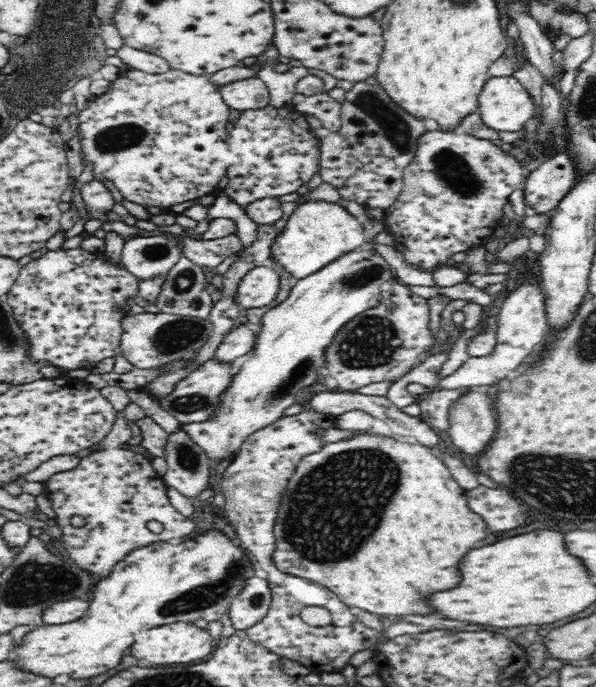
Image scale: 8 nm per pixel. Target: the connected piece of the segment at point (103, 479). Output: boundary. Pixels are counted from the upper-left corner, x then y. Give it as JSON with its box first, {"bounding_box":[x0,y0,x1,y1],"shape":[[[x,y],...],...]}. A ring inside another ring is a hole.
{"bounding_box":[41,411,195,578],"shape":[[[116,411],[112,430],[104,438],[88,447],[90,452],[79,458],[75,468],[52,474],[42,482],[43,493],[41,495],[52,504],[52,510],[57,515],[57,526],[64,533],[60,541],[62,541],[68,554],[70,554],[70,558],[74,560],[76,565],[84,571],[88,571],[95,578],[108,577],[118,562],[121,562],[124,557],[140,547],[160,542],[179,541],[195,530],[191,518],[182,516],[170,504],[166,495],[167,485],[163,481],[163,477],[152,468],[151,460],[148,457],[122,449],[124,443],[132,440],[132,429],[128,425],[129,422],[123,411]],[[75,516],[84,518],[86,520],[85,526],[82,526],[82,528],[74,527],[72,518]],[[152,521],[161,522],[164,525],[163,533],[153,534],[148,529],[148,522]]]}

